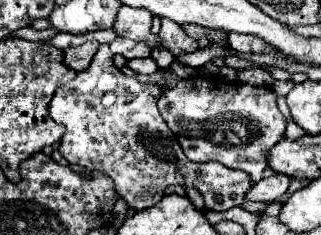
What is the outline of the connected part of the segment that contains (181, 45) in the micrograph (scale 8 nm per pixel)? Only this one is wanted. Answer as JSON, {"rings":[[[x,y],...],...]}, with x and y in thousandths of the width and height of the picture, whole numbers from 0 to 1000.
{"rings":[[[514,72],[502,81],[502,136],[495,136],[495,162],[502,162],[502,196],[533,213],[545,238],[570,230],[570,221],[595,221],[614,204],[614,179],[601,162],[589,162],[558,102],[539,102],[539,85]]]}

